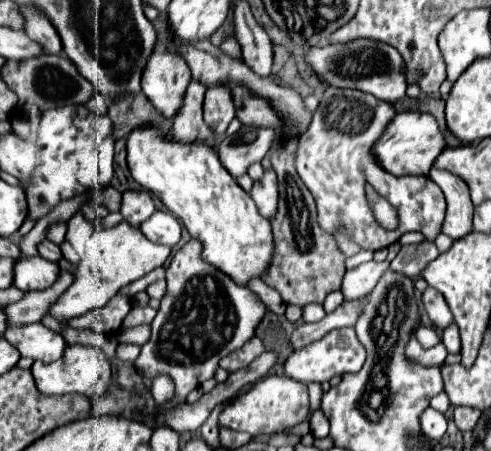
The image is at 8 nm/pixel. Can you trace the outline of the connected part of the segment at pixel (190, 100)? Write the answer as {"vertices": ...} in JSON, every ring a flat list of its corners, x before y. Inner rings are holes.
{"vertices":[[191,78,183,94,183,104,173,116,173,134,179,136,179,140,183,142,205,138,205,142,213,146,215,134,211,134,211,130,207,130,207,124,203,122,203,94,205,86,199,80]]}

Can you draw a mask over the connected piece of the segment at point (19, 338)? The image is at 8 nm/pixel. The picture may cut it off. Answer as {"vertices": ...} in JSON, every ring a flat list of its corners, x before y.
{"vertices":[[27,324,27,328,7,328,5,340,13,344,23,358,41,360,45,364,63,356,65,340,61,334,39,324]]}

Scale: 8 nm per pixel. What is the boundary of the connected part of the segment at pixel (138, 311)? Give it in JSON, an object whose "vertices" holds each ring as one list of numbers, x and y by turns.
{"vertices":[[151,306,133,308,133,310,125,316,121,328,131,328,131,326,137,326,137,324,149,324,149,322,153,322,155,314,157,314,157,310,153,310]]}

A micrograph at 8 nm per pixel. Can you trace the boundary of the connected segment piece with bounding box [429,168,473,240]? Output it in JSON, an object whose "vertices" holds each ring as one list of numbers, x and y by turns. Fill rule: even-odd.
{"vertices":[[433,168,429,172,429,176,437,184,441,184,443,190,453,190,453,206,447,206,441,234,457,240,457,238,465,236,467,232,471,232,473,230,473,226,471,226,473,202,469,198,467,184,463,184,463,180,459,180,457,176,451,176,451,172,439,170,439,168]]}

